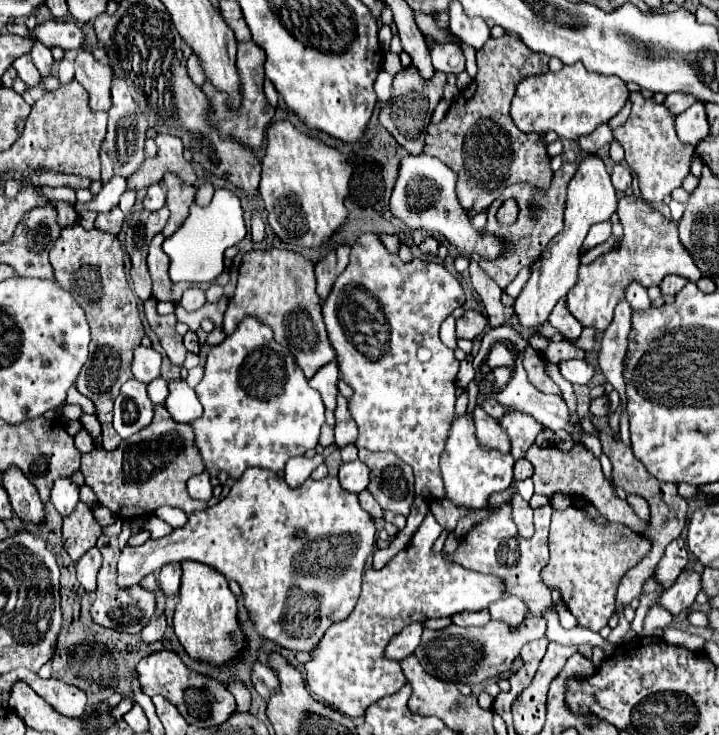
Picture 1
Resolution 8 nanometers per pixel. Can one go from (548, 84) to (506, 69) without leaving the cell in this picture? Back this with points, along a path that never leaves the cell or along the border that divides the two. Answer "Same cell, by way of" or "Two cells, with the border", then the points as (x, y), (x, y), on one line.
Two cells, with the border (545, 133), (522, 132), (512, 120), (510, 112), (511, 103), (516, 95), (521, 79), (541, 76), (549, 71)

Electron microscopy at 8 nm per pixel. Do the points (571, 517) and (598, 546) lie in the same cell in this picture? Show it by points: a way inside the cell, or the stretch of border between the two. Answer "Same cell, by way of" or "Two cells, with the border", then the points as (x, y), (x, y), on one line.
Same cell, by way of (592, 539)

